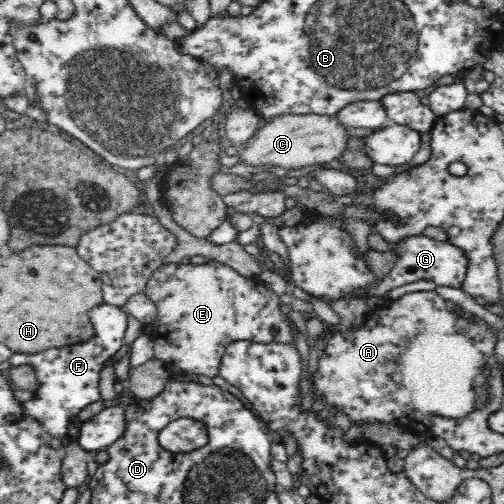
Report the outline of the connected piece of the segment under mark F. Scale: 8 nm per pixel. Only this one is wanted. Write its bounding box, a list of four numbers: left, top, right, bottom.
[9,303,128,446]

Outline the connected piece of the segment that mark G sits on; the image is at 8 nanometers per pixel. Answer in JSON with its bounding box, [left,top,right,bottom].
[367,236,468,298]

